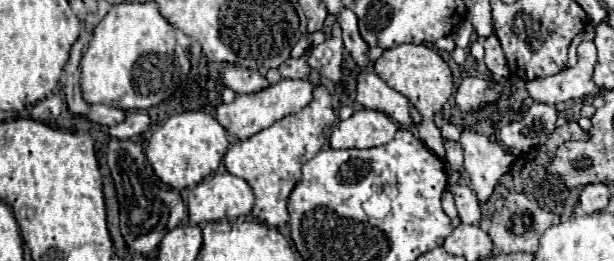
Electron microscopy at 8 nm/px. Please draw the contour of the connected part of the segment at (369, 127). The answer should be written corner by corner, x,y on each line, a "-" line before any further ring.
358,109
346,121
338,121
330,135
332,149
368,149
388,143
398,125
382,111

